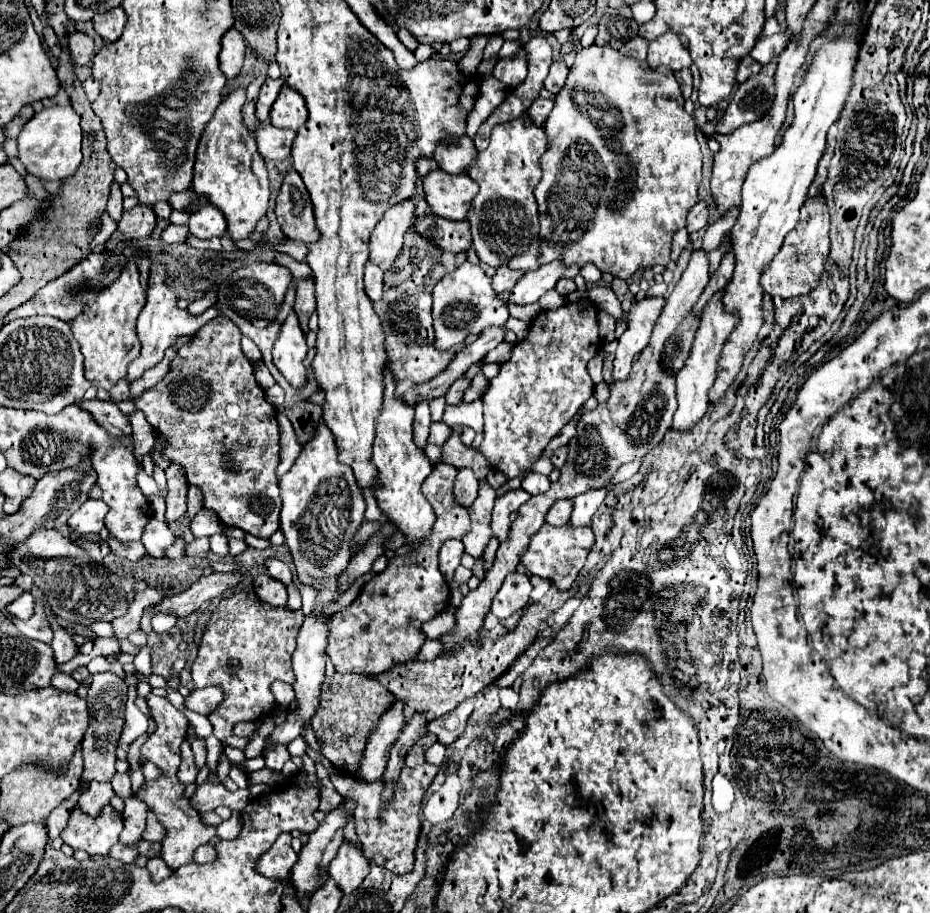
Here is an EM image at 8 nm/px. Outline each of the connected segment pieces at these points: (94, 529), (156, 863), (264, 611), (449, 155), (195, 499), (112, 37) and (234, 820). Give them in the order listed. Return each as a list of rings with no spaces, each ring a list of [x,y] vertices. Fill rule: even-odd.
[[[86,500],[82,508],[68,520],[68,526],[78,534],[98,534],[104,528],[108,506],[102,500]]]
[[[156,856],[156,858],[150,858],[146,868],[152,872],[152,878],[154,878],[156,882],[160,882],[160,880],[164,880],[164,878],[168,878],[168,876],[172,874],[172,870],[170,870],[170,868],[164,864],[164,860],[162,860],[160,856]]]
[[[240,590],[234,596],[226,596],[216,606],[202,636],[200,654],[192,664],[192,680],[196,688],[218,686],[224,692],[224,700],[208,716],[218,740],[232,736],[234,724],[246,720],[262,720],[266,718],[266,714],[272,714],[276,710],[276,702],[270,692],[274,680],[288,684],[296,682],[290,660],[296,648],[296,632],[300,630],[302,620],[302,610],[264,604],[252,590]],[[246,622],[254,628],[244,628]],[[232,658],[240,662],[238,670],[228,666]]]
[[[460,136],[460,140],[452,140],[452,144],[440,144],[440,148],[436,148],[434,152],[434,160],[438,162],[438,166],[446,172],[466,172],[468,166],[476,160],[476,148],[472,138],[468,136]]]
[[[190,486],[190,490],[188,490],[188,516],[194,518],[200,508],[202,508],[202,504],[200,504],[200,492],[196,492],[196,488]]]
[[[120,6],[112,8],[104,14],[96,14],[92,18],[92,24],[104,42],[116,42],[122,36],[122,30],[126,24],[126,12]]]
[[[233,811],[228,821],[223,821],[217,826],[217,833],[219,833],[219,838],[222,840],[233,840],[238,836],[241,828],[242,819],[240,813]]]

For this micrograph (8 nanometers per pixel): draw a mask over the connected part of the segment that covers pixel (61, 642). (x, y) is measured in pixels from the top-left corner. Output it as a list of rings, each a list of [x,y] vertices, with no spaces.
[[[46,608],[46,614],[48,614],[48,620],[50,620],[50,624],[52,624],[54,636],[50,646],[54,648],[56,662],[58,662],[58,664],[64,664],[64,662],[68,662],[70,658],[76,656],[76,652],[78,652],[78,650],[76,650],[76,642],[72,640],[71,635],[68,635],[65,630],[60,628],[60,624],[54,620],[54,614],[50,612],[50,608]]]

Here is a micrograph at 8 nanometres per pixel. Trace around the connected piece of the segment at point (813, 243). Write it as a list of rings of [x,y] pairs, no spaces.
[[[814,196],[804,200],[804,208],[800,208],[800,220],[796,228],[784,238],[784,244],[780,252],[772,258],[772,264],[765,268],[760,284],[764,292],[770,296],[782,296],[782,298],[794,298],[800,294],[808,294],[817,285],[822,272],[824,272],[824,260],[828,258],[830,242],[828,242],[828,206],[822,196]]]

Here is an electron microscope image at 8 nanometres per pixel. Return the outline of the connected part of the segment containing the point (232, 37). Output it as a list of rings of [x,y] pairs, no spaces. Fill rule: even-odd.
[[[232,28],[222,38],[222,50],[220,50],[220,70],[226,78],[236,78],[244,64],[244,36]]]

